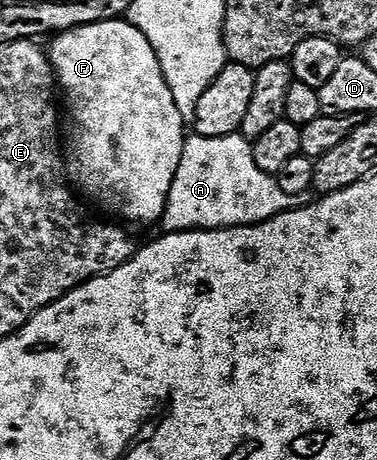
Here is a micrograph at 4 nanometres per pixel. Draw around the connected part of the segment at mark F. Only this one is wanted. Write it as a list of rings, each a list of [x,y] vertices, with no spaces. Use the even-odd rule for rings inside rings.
[[[124,19],[121,21],[93,23],[89,27],[77,27],[73,31],[65,31],[58,34],[51,43],[52,45],[49,45],[49,56],[51,65],[55,68],[57,85],[61,90],[62,96],[63,93],[67,96],[67,109],[71,112],[71,125],[75,128],[76,135],[79,136],[79,141],[71,141],[68,145],[66,142],[65,145],[70,159],[66,164],[65,172],[70,184],[81,193],[82,191],[88,193],[93,200],[100,201],[103,205],[108,205],[117,216],[124,217],[124,219],[119,218],[124,222],[136,221],[139,225],[151,225],[154,221],[155,224],[162,222],[163,212],[169,199],[169,191],[173,187],[173,179],[177,175],[177,167],[181,163],[183,142],[185,140],[185,132],[183,133],[185,122],[181,111],[177,111],[177,103],[173,103],[173,91],[169,91],[169,83],[165,83],[163,72],[161,71],[161,63],[149,43],[149,39],[137,26],[131,24],[130,20]]]

